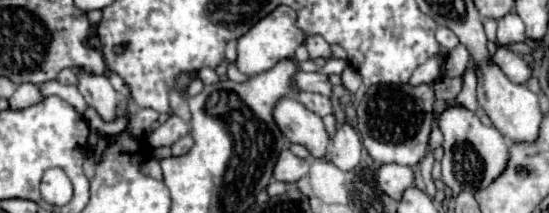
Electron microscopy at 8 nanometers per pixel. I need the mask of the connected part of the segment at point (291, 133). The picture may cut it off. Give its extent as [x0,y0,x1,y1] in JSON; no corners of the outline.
[274,98,330,158]

